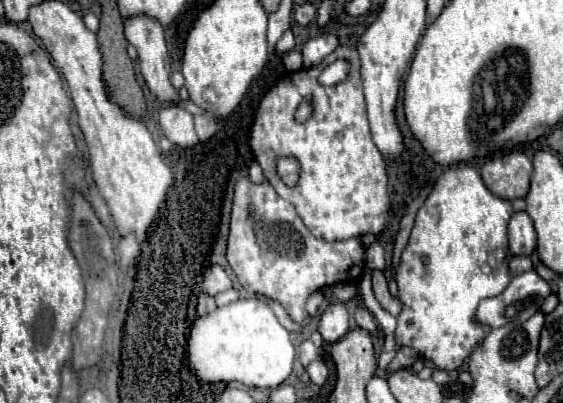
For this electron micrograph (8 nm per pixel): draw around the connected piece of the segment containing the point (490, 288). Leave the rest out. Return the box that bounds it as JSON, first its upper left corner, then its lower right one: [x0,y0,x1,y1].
[394,165,512,371]

